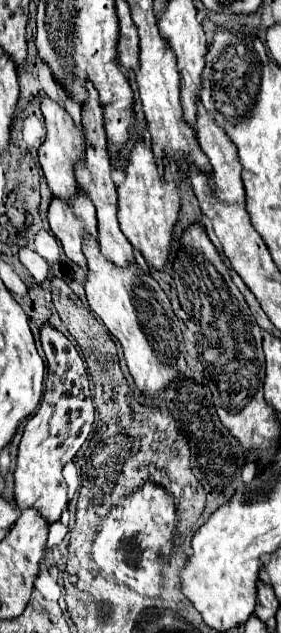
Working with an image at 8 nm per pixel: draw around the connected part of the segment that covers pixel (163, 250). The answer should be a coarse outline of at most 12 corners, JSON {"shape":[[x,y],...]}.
{"shape":[[135,145],[117,187],[121,231],[151,267],[171,253],[173,171]]}

